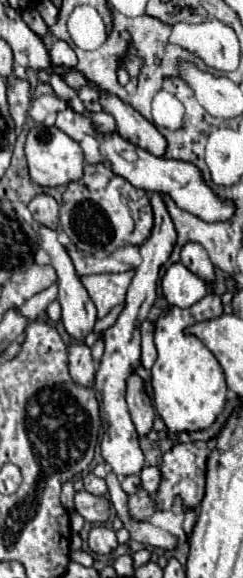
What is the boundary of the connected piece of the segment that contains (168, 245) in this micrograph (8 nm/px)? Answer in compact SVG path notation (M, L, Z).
M153 192L151 206L153 206L153 214L155 214L155 226L153 226L149 240L139 248L143 262L135 268L135 276L133 276L129 292L127 292L125 308L119 314L117 322L105 330L105 352L103 352L103 358L99 362L94 379L97 402L101 406L103 418L107 420L107 432L105 432L105 438L101 440L101 454L117 476L139 474L143 468L143 452L139 448L139 438L135 434L135 426L131 422L131 416L129 416L129 410L125 404L125 378L129 378L129 370L137 370L141 366L141 332L139 332L139 328L141 328L141 322L147 318L153 302L157 300L155 286L159 280L159 270L169 260L171 250L177 242L177 230L167 212L163 196Z

